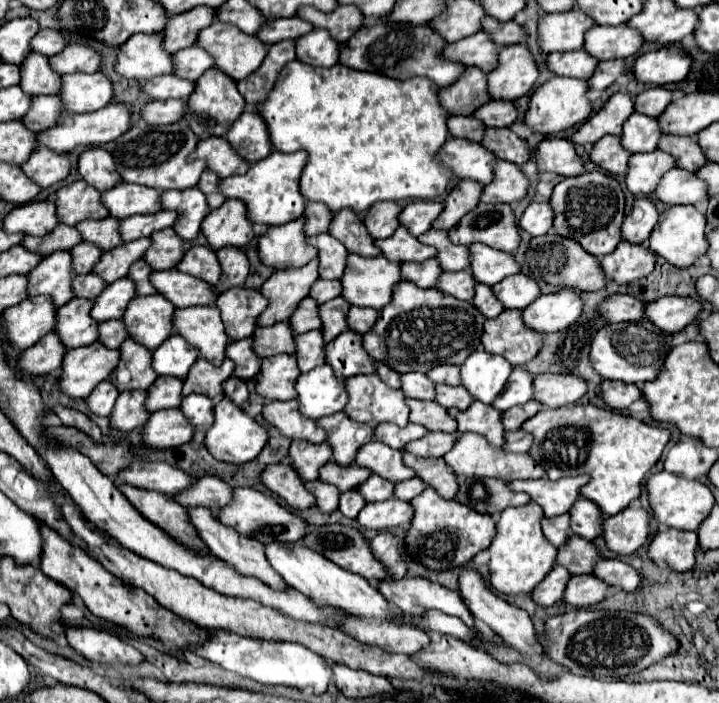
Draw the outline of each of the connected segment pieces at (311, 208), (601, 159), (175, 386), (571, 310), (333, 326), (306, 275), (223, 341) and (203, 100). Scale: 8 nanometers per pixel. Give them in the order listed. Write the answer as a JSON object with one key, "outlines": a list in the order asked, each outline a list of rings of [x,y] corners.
{"outlines":[[[[309,202],[305,206],[305,234],[307,236],[315,236],[315,234],[321,234],[321,232],[327,232],[329,226],[331,226],[331,220],[333,220],[335,212],[329,212],[329,208],[321,202]]],[[[603,136],[591,150],[591,160],[613,176],[627,174],[631,152],[623,148],[621,136]]],[[[159,376],[153,386],[147,390],[147,410],[163,410],[163,408],[179,408],[183,400],[183,380],[175,376]]],[[[563,288],[555,294],[543,294],[533,304],[529,304],[529,308],[523,310],[523,320],[529,328],[537,328],[537,332],[549,334],[569,328],[579,320],[581,312],[581,296],[571,288]]],[[[343,296],[333,298],[321,306],[321,320],[323,320],[323,332],[327,342],[331,342],[333,338],[337,338],[341,332],[349,328],[347,312],[349,312],[349,302]]],[[[319,258],[311,260],[301,268],[277,270],[263,286],[261,292],[269,300],[269,308],[261,314],[261,326],[271,326],[297,310],[299,302],[309,296],[311,286],[319,278]]],[[[191,306],[181,308],[173,316],[175,330],[189,340],[195,348],[199,348],[201,356],[211,364],[223,364],[225,350],[231,344],[221,312],[217,306]]],[[[209,68],[209,72],[205,72],[205,76],[201,76],[201,80],[197,80],[197,92],[193,92],[193,96],[189,96],[189,110],[183,116],[183,122],[189,124],[189,128],[193,128],[193,132],[197,132],[197,136],[225,136],[231,128],[231,124],[237,120],[237,116],[241,116],[245,112],[245,100],[237,90],[237,82],[227,76],[225,72],[221,72],[219,68]]]]}

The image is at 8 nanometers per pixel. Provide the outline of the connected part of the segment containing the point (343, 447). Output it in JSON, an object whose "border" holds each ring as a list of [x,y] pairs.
{"border":[[[337,412],[333,416],[325,416],[317,420],[321,428],[325,428],[329,436],[329,444],[333,448],[333,462],[349,466],[355,462],[355,456],[361,446],[373,440],[375,426],[373,424],[361,424],[345,416],[345,412]]]}

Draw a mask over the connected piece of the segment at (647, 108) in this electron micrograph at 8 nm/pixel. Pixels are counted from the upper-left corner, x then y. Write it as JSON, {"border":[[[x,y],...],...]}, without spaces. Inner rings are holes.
{"border":[[[647,88],[645,92],[641,92],[635,98],[635,110],[639,114],[647,114],[647,116],[661,116],[665,112],[665,108],[669,106],[669,102],[673,100],[673,90],[667,88]]]}

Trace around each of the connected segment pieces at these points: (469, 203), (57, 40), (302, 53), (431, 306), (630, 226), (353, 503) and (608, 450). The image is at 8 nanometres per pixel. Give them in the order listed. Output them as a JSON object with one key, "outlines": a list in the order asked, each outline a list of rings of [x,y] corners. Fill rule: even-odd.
{"outlines":[[[[461,180],[445,198],[445,212],[439,216],[437,224],[433,228],[443,228],[449,230],[459,224],[459,220],[473,212],[479,204],[479,198],[483,194],[483,184],[475,180]]],[[[45,28],[41,32],[37,32],[37,36],[33,38],[33,52],[43,52],[45,56],[55,56],[59,54],[69,42],[65,40],[61,30],[53,30],[53,28]]],[[[313,30],[309,36],[297,38],[297,60],[331,68],[339,64],[339,42],[333,40],[327,30]]],[[[403,280],[401,284],[397,284],[397,292],[393,292],[393,304],[389,304],[389,308],[383,308],[375,322],[375,328],[363,334],[363,346],[375,362],[383,362],[393,370],[397,370],[399,374],[429,372],[439,364],[463,364],[471,352],[479,350],[483,324],[485,324],[485,316],[481,316],[481,312],[471,302],[461,302],[441,292],[439,288],[423,290],[417,284]]],[[[639,198],[633,204],[633,210],[627,214],[621,232],[623,232],[623,240],[627,242],[645,242],[649,240],[653,228],[657,226],[659,220],[659,210],[655,206],[655,202],[651,198]]],[[[349,490],[349,492],[343,492],[341,494],[341,500],[339,500],[339,510],[347,516],[347,518],[357,518],[357,514],[363,510],[365,506],[365,498],[359,494],[359,490]]],[[[593,404],[543,408],[523,424],[523,430],[533,434],[535,442],[529,452],[545,466],[551,480],[579,474],[591,476],[591,482],[581,488],[581,496],[593,500],[605,516],[621,512],[639,498],[647,472],[659,462],[663,448],[671,440],[669,428],[645,424]]]]}

